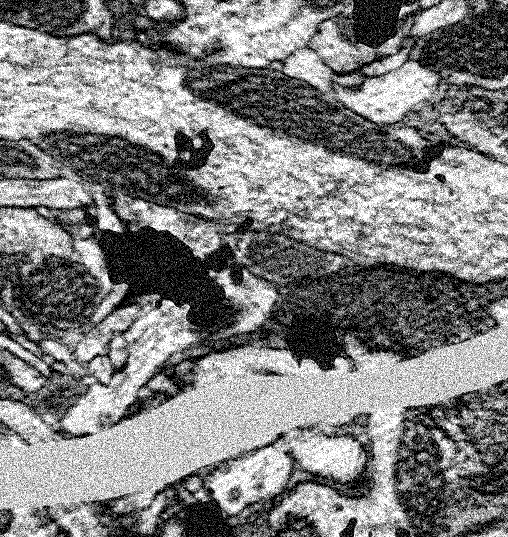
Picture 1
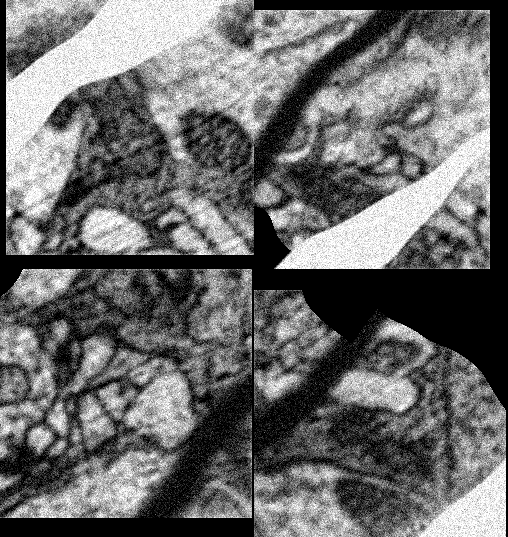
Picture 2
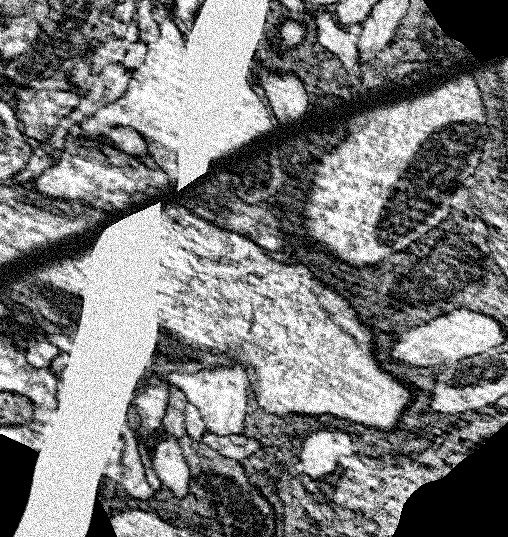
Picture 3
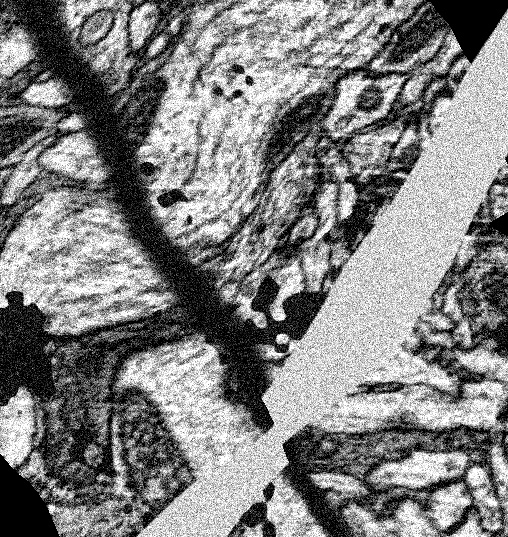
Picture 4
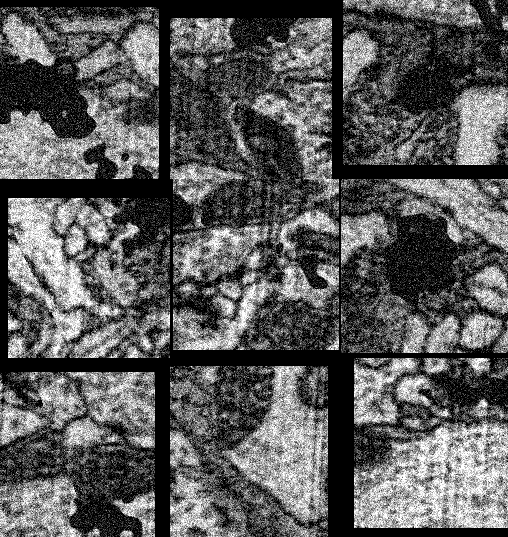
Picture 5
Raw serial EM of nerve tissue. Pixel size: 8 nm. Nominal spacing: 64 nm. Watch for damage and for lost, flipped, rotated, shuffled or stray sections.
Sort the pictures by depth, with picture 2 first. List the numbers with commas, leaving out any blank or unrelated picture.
2, 3, 4, 5, 1

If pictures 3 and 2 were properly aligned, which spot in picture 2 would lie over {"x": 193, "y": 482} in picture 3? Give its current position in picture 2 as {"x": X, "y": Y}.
{"x": 125, "y": 325}

